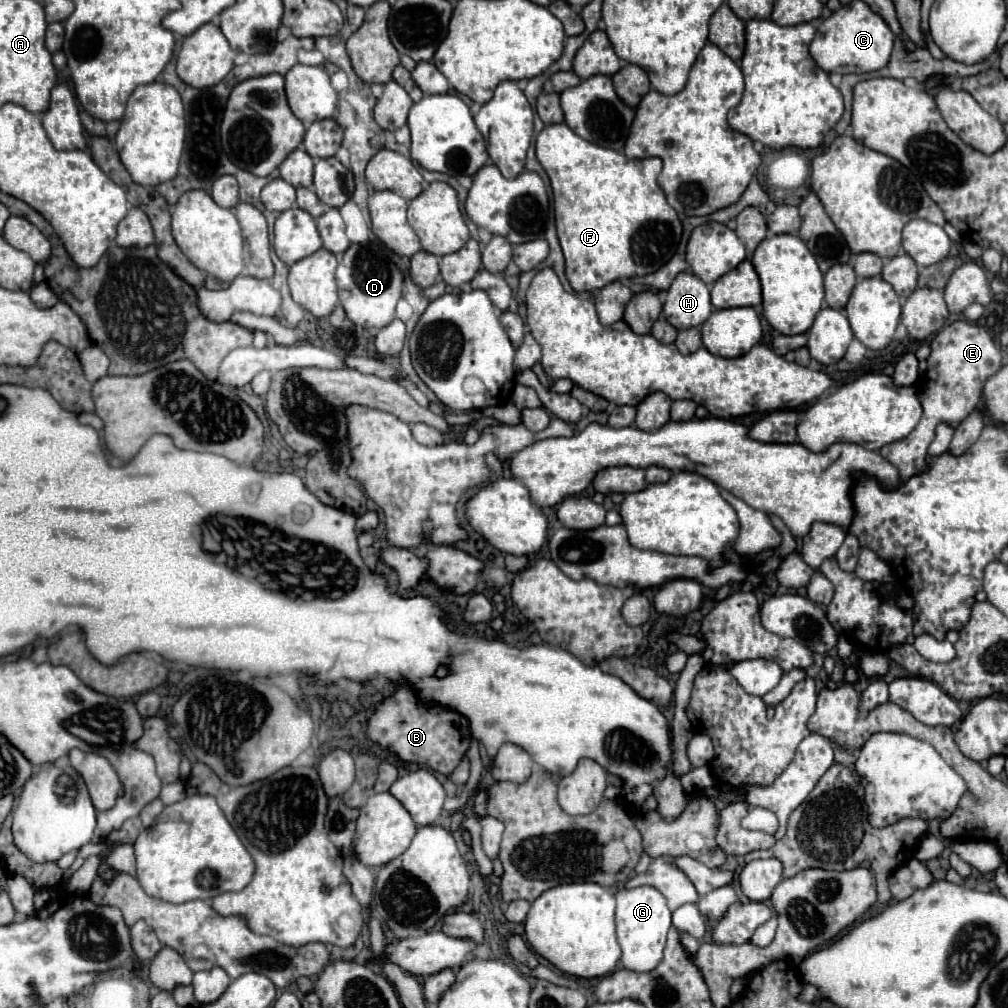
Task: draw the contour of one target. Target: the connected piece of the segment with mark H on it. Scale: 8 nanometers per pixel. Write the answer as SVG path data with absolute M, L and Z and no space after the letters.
M692 272L678 274L668 288L664 302L666 320L678 330L686 330L700 326L710 316L710 312L712 304L708 286Z

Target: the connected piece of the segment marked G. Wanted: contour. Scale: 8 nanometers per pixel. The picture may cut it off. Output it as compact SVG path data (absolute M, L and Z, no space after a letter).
M654 886L622 888L616 892L616 934L622 944L622 966L634 972L646 972L658 966L670 928L670 910L666 898Z

